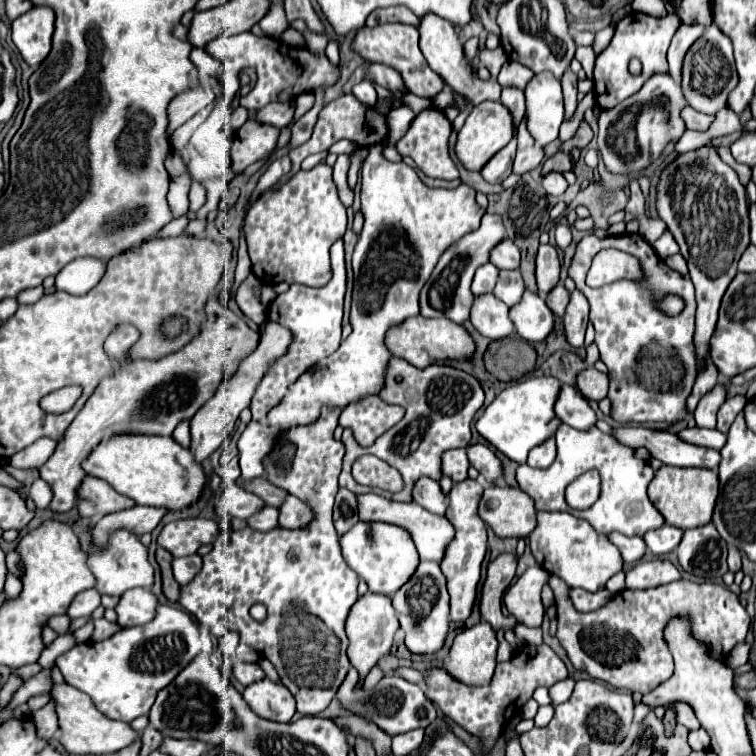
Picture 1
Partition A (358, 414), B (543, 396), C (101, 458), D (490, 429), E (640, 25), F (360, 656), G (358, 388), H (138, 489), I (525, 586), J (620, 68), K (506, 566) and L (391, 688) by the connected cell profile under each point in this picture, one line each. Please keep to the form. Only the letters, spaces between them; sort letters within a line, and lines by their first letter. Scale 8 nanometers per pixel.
A
B D
C H
E J
F
G
I
K
L

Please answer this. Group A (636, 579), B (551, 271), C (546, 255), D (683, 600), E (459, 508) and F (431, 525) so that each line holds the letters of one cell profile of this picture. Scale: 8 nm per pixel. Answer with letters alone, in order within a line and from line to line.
A
B C
D
E
F

